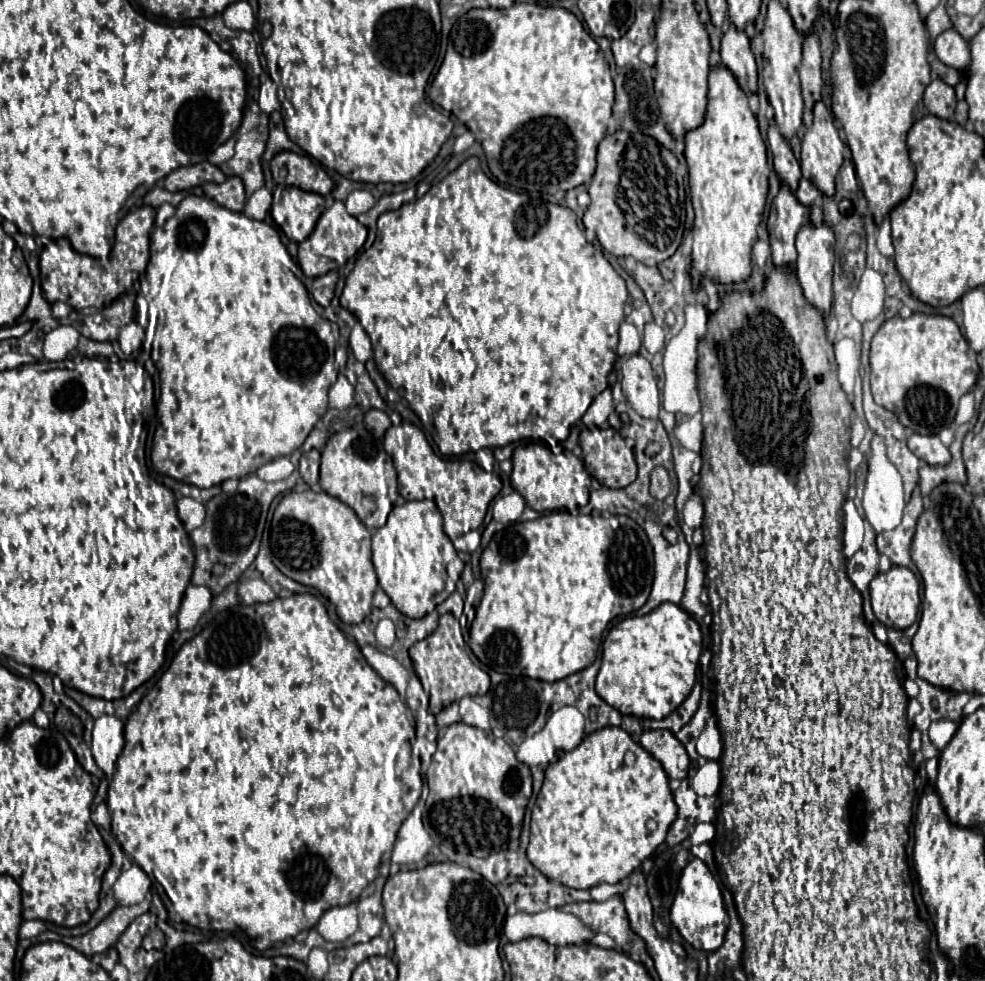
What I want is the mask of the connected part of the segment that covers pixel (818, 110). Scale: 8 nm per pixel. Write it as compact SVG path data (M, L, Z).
M817 102L813 108L813 124L805 128L803 146L801 146L801 168L803 176L813 180L813 184L827 196L835 194L835 176L843 162L843 142L839 138L837 128L833 126L833 114L827 110L823 102Z

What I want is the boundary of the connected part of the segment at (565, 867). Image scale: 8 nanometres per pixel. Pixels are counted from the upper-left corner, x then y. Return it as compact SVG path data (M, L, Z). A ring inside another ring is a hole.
M615 726L601 728L589 734L575 750L567 752L545 770L545 782L533 808L527 858L537 870L549 876L549 880L565 884L569 888L589 890L601 882L617 884L655 852L655 848L665 840L675 816L677 806L673 802L669 778L661 764L637 742L633 742L625 730ZM627 750L635 754L633 766L625 766L623 762ZM647 820L655 820L657 830L647 830Z

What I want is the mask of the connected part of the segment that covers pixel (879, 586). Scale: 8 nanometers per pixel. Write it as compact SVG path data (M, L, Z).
M893 566L889 572L879 572L869 590L873 612L887 628L905 630L917 620L919 580L909 568Z

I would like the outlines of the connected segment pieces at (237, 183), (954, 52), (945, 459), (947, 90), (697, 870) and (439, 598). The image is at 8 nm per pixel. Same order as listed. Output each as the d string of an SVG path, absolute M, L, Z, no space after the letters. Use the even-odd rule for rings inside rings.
M229 176L223 184L205 184L203 186L205 196L213 198L217 204L235 210L235 212L243 212L245 206L245 188L241 178L237 176Z
M951 28L937 36L935 54L943 64L957 70L965 70L969 64L969 42Z
M913 434L909 438L909 450L929 466L945 466L951 460L949 448L945 448L939 440L939 436L919 436Z
M935 78L927 88L925 88L925 108L929 114L939 116L943 120L951 120L955 112L955 90L947 86L943 80Z
M693 858L685 866L681 880L679 880L679 894L681 896L675 896L671 912L669 912L673 926L685 938L685 942L689 942L693 948L705 950L705 952L719 950L723 946L723 940L729 928L729 916L725 910L721 885L718 879L709 872L703 860Z
M413 500L393 508L387 524L373 534L373 566L379 586L387 592L395 608L409 618L421 618L433 612L437 604L441 604L447 596L455 592L455 584L463 572L463 562L457 556L451 540L443 532L443 518L433 500Z

